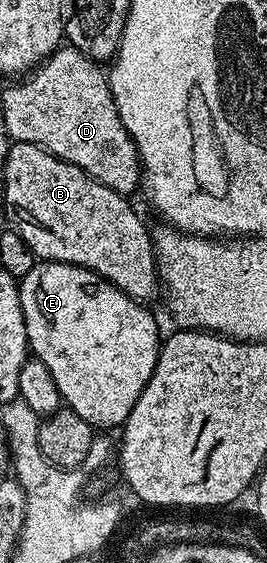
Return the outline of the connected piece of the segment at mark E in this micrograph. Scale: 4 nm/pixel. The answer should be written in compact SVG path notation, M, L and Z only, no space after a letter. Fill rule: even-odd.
M42 262L32 270L28 270L28 274L21 277L18 297L22 303L29 351L40 362L44 362L44 366L48 366L48 371L52 373L52 382L56 382L65 407L72 409L77 416L84 418L84 422L88 422L96 430L110 430L106 428L114 427L117 429L125 424L128 414L132 414L132 406L136 406L136 398L140 398L140 394L144 394L144 386L148 386L148 378L152 378L152 370L156 370L156 362L158 361L160 335L158 336L158 324L154 321L153 314L146 309L149 307L145 303L133 300L128 294L124 294L115 284L108 282L100 274L64 262L56 262L55 264Z

